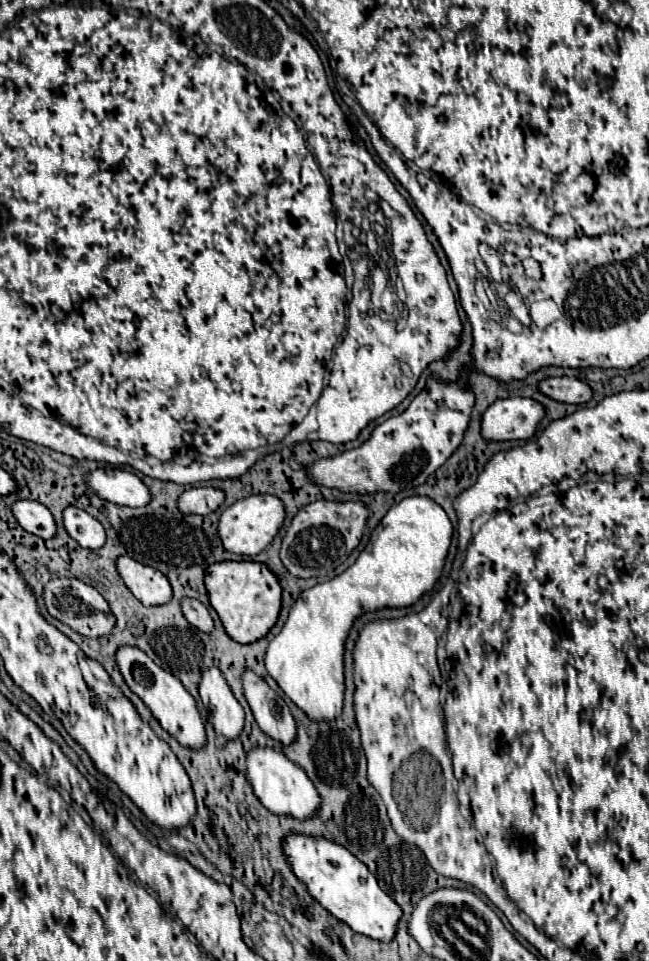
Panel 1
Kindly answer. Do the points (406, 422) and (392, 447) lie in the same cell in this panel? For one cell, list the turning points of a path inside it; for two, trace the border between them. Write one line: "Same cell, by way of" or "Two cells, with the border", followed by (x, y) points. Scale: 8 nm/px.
Same cell, by way of (402, 436)

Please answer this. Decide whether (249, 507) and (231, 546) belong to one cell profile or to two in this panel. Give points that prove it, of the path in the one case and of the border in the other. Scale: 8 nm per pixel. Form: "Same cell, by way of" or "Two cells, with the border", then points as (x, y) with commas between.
Same cell, by way of (240, 527)

